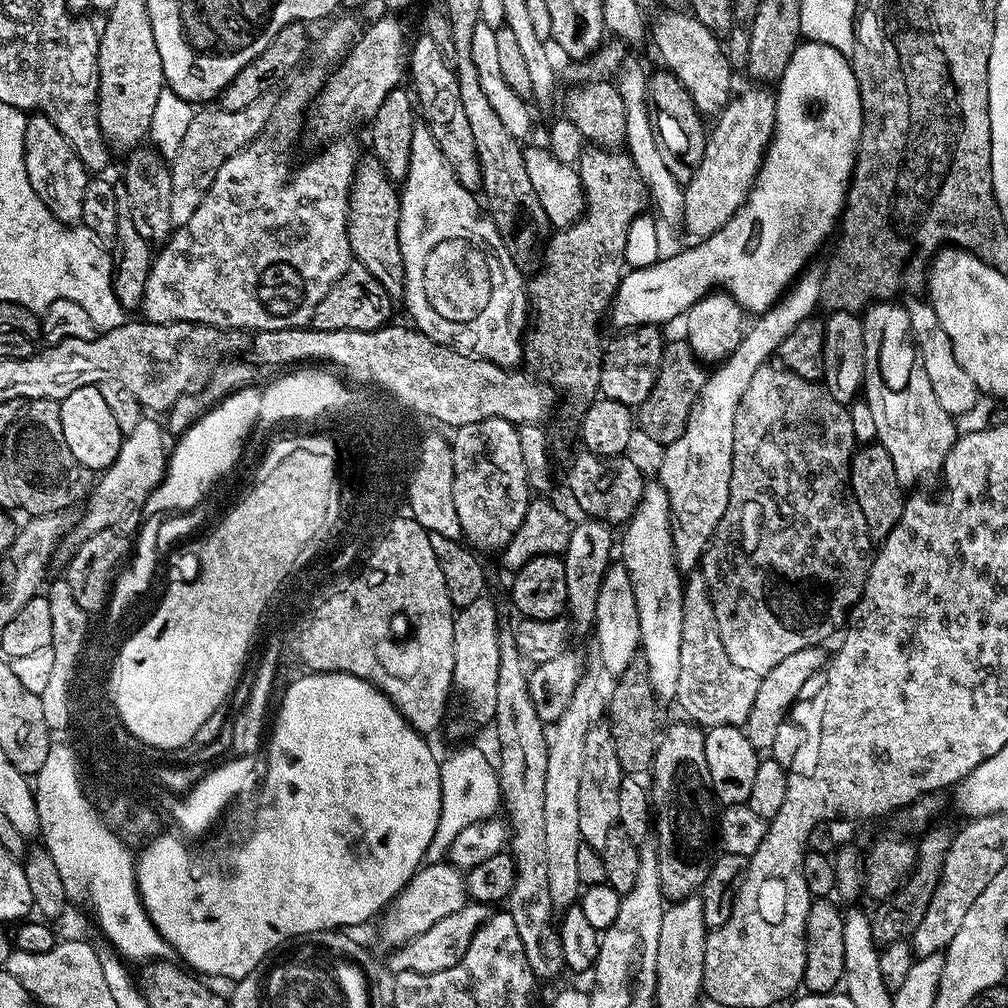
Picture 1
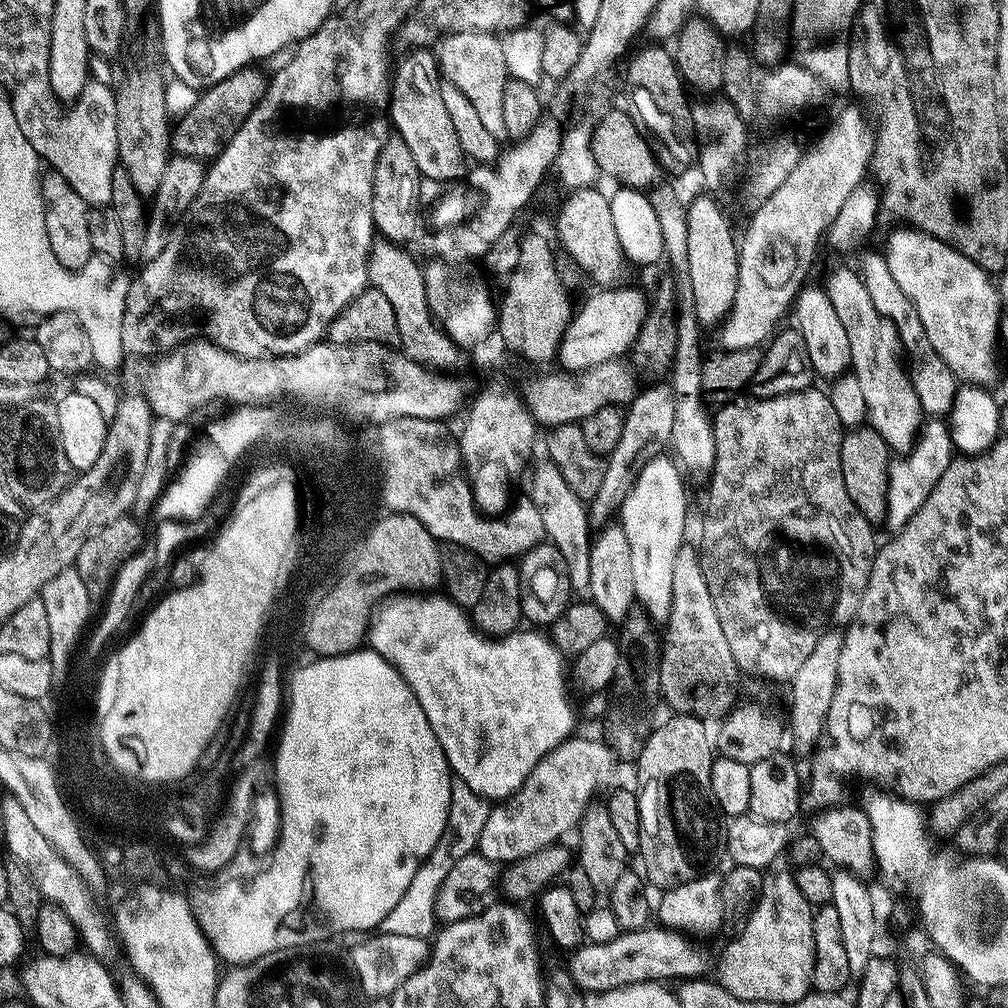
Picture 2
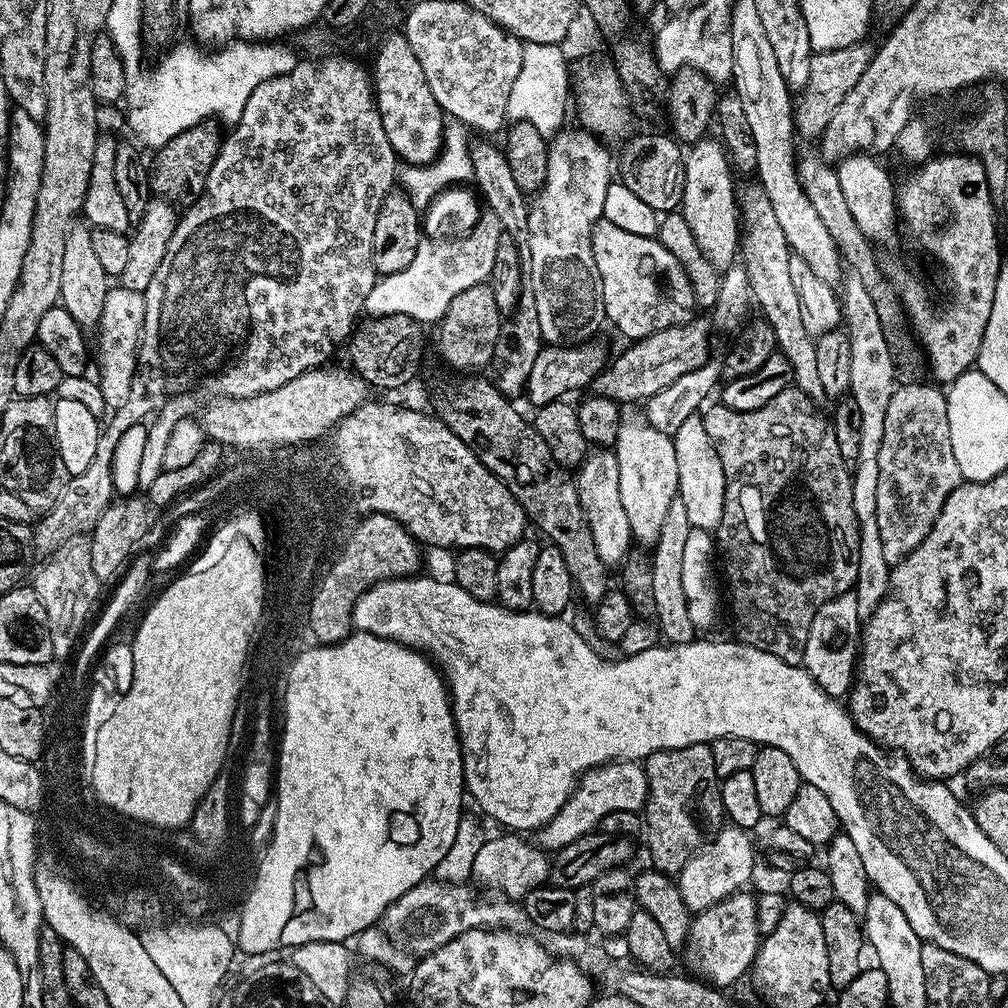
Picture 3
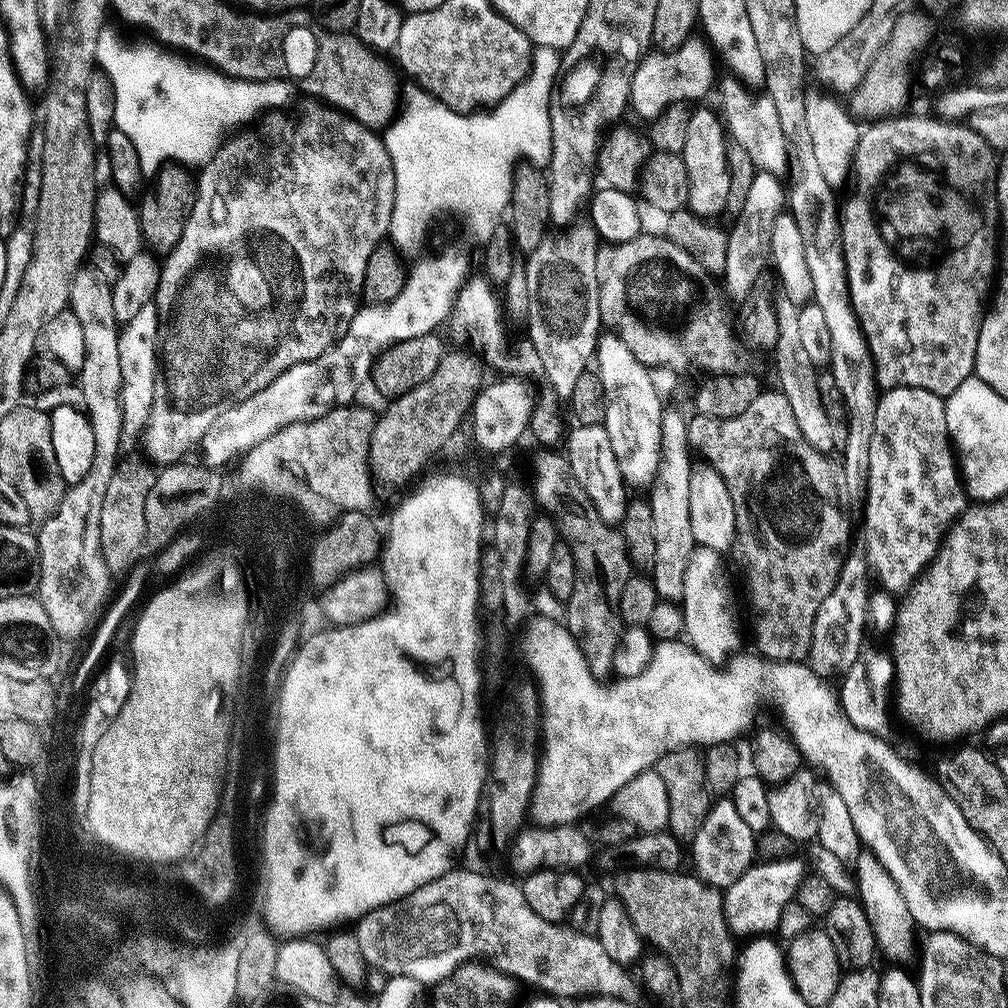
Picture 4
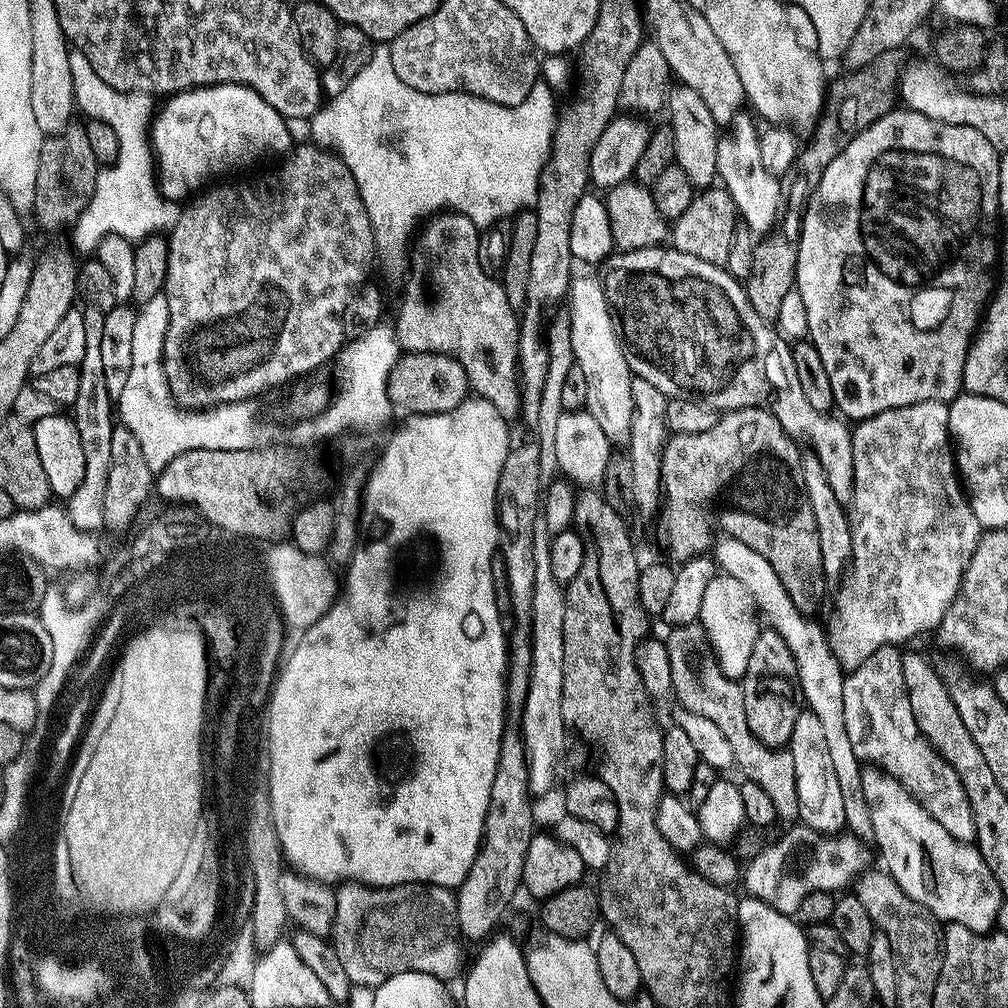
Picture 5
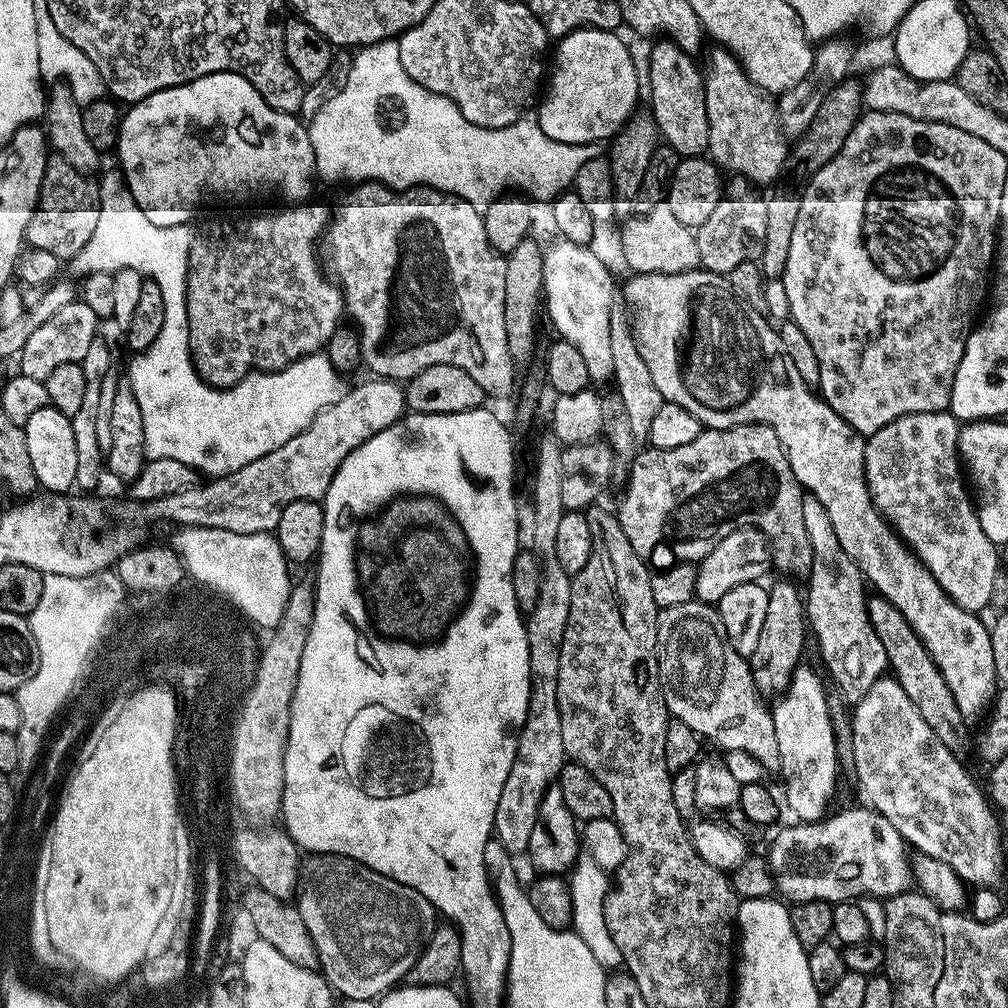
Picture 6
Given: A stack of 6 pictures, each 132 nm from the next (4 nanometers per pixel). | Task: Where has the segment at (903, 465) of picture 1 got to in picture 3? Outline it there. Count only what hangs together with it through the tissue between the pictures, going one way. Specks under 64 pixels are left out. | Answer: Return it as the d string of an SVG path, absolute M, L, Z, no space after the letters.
M773 78L769 97L764 102L764 110L760 111L756 116L752 116L749 120L750 130L752 130L753 144L756 146L757 166L755 169L756 178L761 188L766 190L766 196L770 199L770 206L774 209L774 216L778 221L778 226L782 228L782 232L786 236L789 249L796 255L802 258L810 270L813 271L818 278L822 278L828 284L837 285L842 278L840 266L842 268L842 257L837 247L837 242L830 234L830 230L826 228L820 215L817 213L814 204L809 200L801 183L798 180L797 169L793 164L792 158L790 162L790 144L787 138L795 135L795 122L794 122L794 104L790 102L790 89L781 78Z

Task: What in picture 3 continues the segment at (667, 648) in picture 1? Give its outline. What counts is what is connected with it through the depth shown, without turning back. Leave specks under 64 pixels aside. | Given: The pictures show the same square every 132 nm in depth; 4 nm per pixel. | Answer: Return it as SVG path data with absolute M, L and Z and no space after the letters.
M643 419L621 423L614 445L618 462L618 490L622 490L622 507L630 518L633 541L640 546L655 545L662 534L666 510L678 499L678 463L675 442L667 431L660 431Z

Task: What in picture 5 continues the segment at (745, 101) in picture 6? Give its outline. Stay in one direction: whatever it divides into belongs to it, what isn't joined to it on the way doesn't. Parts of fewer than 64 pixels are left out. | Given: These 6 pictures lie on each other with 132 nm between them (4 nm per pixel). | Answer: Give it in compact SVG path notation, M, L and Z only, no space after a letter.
M744 110L737 112L730 127L725 131L729 132L720 136L716 171L719 183L727 188L728 193L734 198L736 211L742 217L743 223L745 220L752 228L768 230L777 223L778 213L782 208L779 184L781 181L762 164L759 149L761 129L756 128L755 122L746 113L748 112Z

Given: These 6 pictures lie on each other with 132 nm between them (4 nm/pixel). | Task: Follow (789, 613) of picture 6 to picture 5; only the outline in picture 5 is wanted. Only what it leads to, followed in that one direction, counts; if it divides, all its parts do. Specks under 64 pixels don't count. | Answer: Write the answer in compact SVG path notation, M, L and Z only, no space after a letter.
M762 630L750 653L750 666L746 666L742 687L746 726L750 726L750 734L754 734L754 738L758 738L758 742L762 742L767 748L783 749L790 734L794 734L794 722L798 722L798 714L802 711L801 705L796 705L798 674L794 654L782 635L771 630Z

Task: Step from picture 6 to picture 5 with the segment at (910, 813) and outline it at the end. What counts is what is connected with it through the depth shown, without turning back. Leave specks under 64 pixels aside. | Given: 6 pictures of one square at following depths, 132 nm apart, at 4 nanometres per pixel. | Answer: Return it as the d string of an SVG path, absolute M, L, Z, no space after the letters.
M897 645L882 646L845 677L842 697L848 740L859 761L879 768L898 781L946 834L961 842L975 841L974 814L958 774L928 745L914 721L903 677L903 661Z

